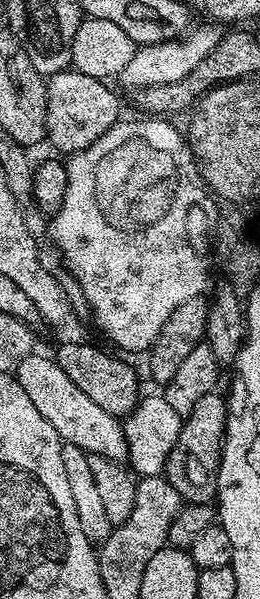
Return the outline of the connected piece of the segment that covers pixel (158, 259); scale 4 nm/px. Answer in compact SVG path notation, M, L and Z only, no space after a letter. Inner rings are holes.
M122 119L105 132L91 147L72 154L65 161L67 167L67 199L63 199L63 207L51 217L51 241L61 252L62 258L69 270L75 275L79 287L83 287L83 295L87 295L87 303L93 312L92 320L97 321L102 331L121 349L129 353L148 350L153 344L155 335L171 319L171 311L179 307L179 303L187 303L187 299L195 299L206 292L205 261L199 250L193 246L189 238L189 212L201 201L202 186L199 184L199 174L186 138L179 130L165 119L141 119L145 121L128 121Z

